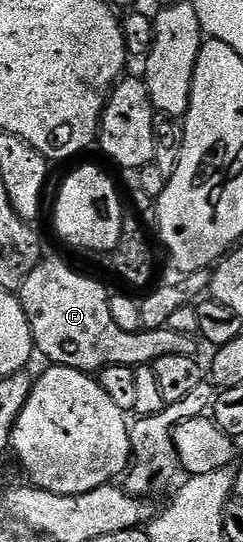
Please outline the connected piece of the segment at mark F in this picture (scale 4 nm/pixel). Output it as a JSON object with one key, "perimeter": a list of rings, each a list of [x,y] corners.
{"perimeter":[[[45,258],[25,278],[18,292],[28,317],[37,352],[55,366],[97,373],[108,365],[149,366],[160,357],[193,358],[195,340],[170,328],[126,333],[114,323],[110,305],[111,294],[98,281],[76,273],[66,264]]]}

